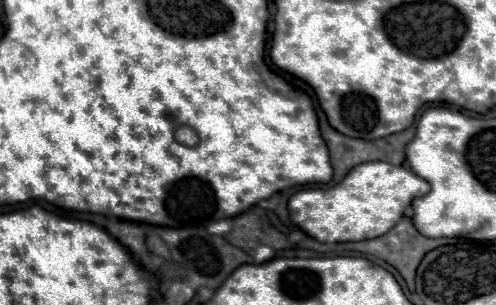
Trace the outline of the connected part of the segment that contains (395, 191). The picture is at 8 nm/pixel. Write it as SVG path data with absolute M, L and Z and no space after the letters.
M367 162L355 166L345 180L336 185L330 181L320 187L302 188L289 200L289 216L303 232L319 242L359 242L387 234L401 220L405 208L411 206L415 198L425 196L425 192L429 192L429 182L421 180L421 176L417 176L411 168L393 166L389 162Z

